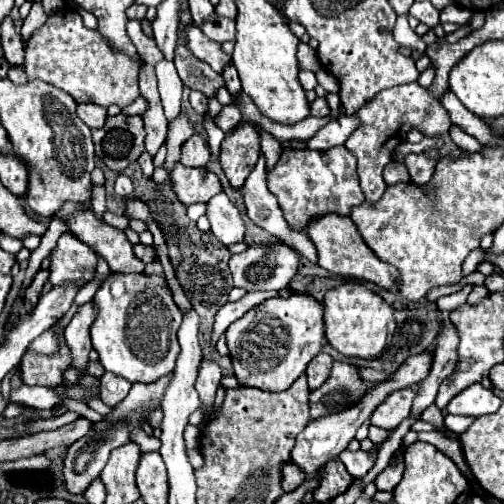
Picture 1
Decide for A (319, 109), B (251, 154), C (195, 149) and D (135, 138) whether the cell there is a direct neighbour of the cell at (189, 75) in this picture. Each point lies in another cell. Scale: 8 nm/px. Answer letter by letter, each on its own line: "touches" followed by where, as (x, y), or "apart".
A: apart
B: apart
C: apart
D: apart

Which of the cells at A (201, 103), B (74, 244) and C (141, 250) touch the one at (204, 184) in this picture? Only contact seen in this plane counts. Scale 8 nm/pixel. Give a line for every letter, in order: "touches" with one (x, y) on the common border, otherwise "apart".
A: apart
B: apart
C: apart

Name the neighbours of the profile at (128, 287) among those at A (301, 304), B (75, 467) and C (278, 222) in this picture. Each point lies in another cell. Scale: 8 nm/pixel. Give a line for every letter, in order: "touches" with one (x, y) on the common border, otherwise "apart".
A: apart
B: touches (150, 382)
C: apart

